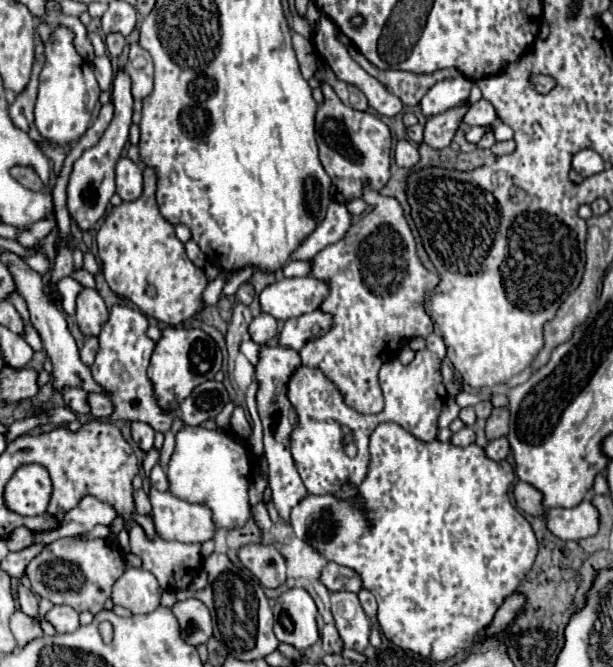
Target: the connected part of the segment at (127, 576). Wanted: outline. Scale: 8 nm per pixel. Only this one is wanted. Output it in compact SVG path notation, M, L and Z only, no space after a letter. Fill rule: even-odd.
M128 568L114 584L112 600L128 608L132 614L148 614L160 606L162 588L150 572L142 568Z

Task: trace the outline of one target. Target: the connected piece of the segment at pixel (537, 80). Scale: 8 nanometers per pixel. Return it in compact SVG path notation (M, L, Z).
M545 75L531 76L530 80L534 84L536 92L540 92L540 94L548 94L554 88L554 84L556 84L550 76Z

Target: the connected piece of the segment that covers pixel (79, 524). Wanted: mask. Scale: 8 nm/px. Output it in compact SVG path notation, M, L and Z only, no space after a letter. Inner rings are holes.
M86 496L74 510L70 510L64 516L64 522L56 530L34 534L34 542L50 544L64 536L80 536L80 534L90 532L96 524L110 526L116 516L120 516L120 514L110 504L104 504L104 502L96 500L94 496Z

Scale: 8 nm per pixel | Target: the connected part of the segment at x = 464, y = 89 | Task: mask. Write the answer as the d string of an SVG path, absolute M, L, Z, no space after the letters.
M462 74L452 80L442 80L434 84L420 102L422 113L430 117L442 114L452 106L458 106L460 102L468 100L470 88L472 88L472 80L468 80Z

